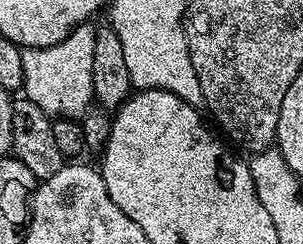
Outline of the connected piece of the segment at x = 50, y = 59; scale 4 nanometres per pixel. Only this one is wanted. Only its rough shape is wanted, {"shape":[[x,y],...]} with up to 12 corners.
{"shape":[[90,24],[23,49],[26,100],[52,119],[93,105]]}

